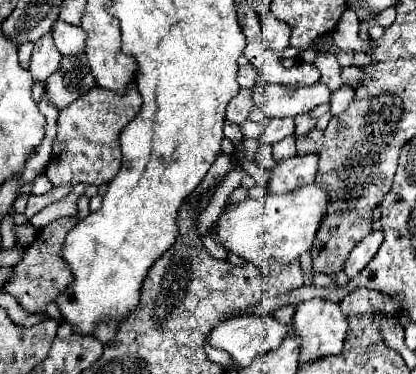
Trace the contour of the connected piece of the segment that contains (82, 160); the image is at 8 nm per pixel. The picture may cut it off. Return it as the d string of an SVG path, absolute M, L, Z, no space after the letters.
M136 84L124 88L122 94L94 86L82 98L72 102L60 112L58 118L58 134L52 146L52 158L46 166L46 176L54 186L62 184L106 184L116 176L120 166L120 142L118 136L128 120L132 120L140 110L140 94Z

